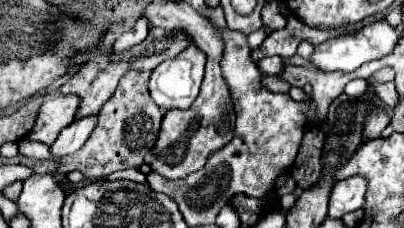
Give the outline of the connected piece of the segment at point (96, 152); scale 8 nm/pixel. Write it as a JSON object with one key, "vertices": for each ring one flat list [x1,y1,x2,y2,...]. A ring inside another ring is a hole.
{"vertices":[[128,71,120,79,116,93,100,109,100,119,96,123,96,129,76,153,62,157,58,173,66,175,70,171,80,171,88,179,100,179,114,171,140,167,144,163,146,153,150,153,156,143,162,123,162,109,150,99,148,93,150,75,149,71]]}

